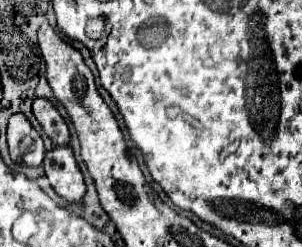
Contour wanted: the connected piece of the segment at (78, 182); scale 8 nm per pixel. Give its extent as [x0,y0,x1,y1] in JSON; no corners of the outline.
[44,147,84,203]

